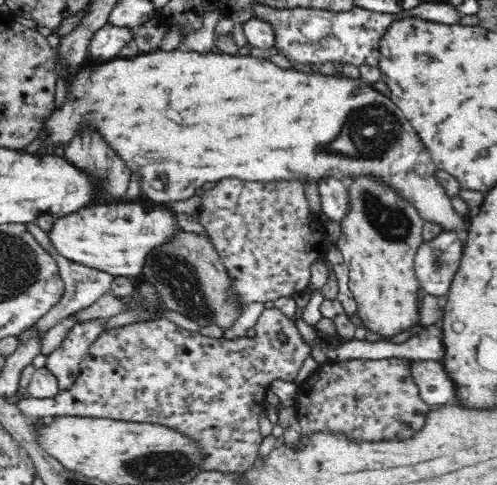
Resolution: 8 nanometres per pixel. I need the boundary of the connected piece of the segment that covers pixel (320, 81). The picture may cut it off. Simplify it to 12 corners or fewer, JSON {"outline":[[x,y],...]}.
{"outline":[[156,50],[80,69],[84,121],[165,206],[208,181],[373,175],[460,231],[370,83]]}

